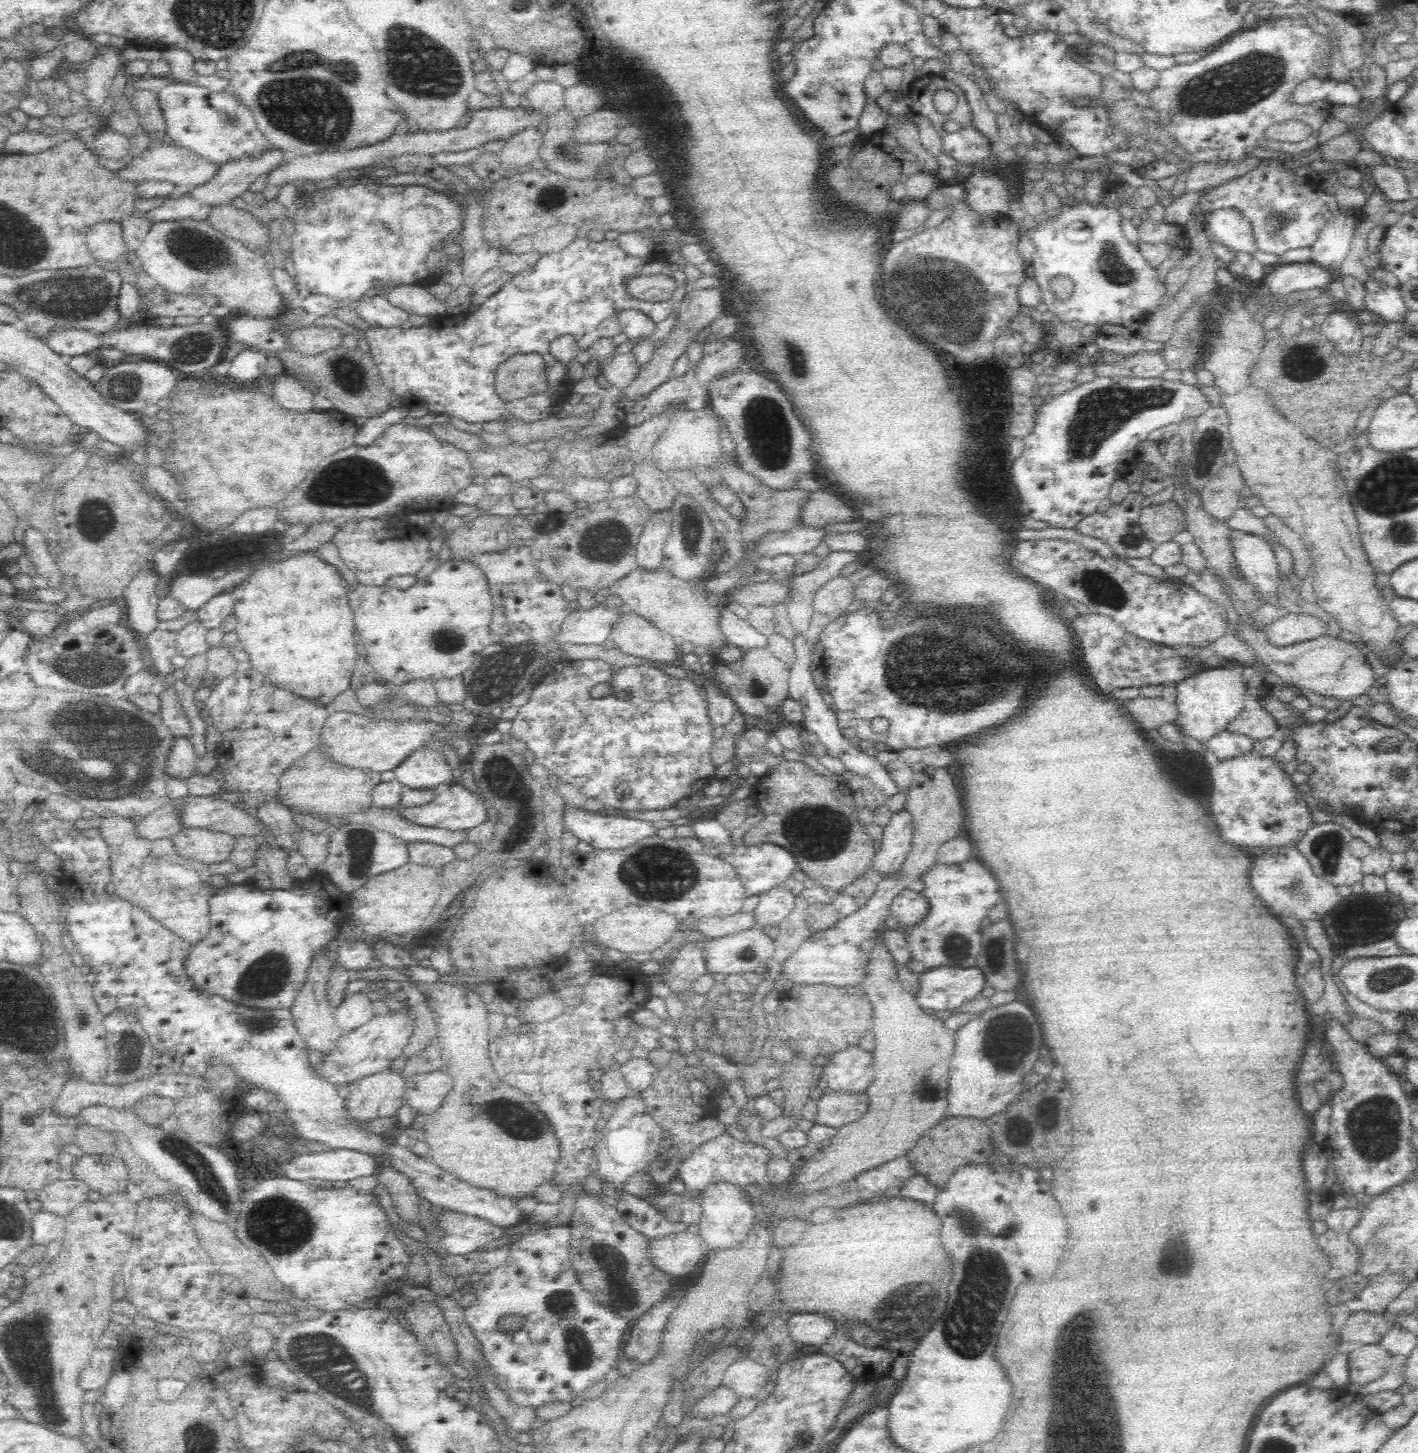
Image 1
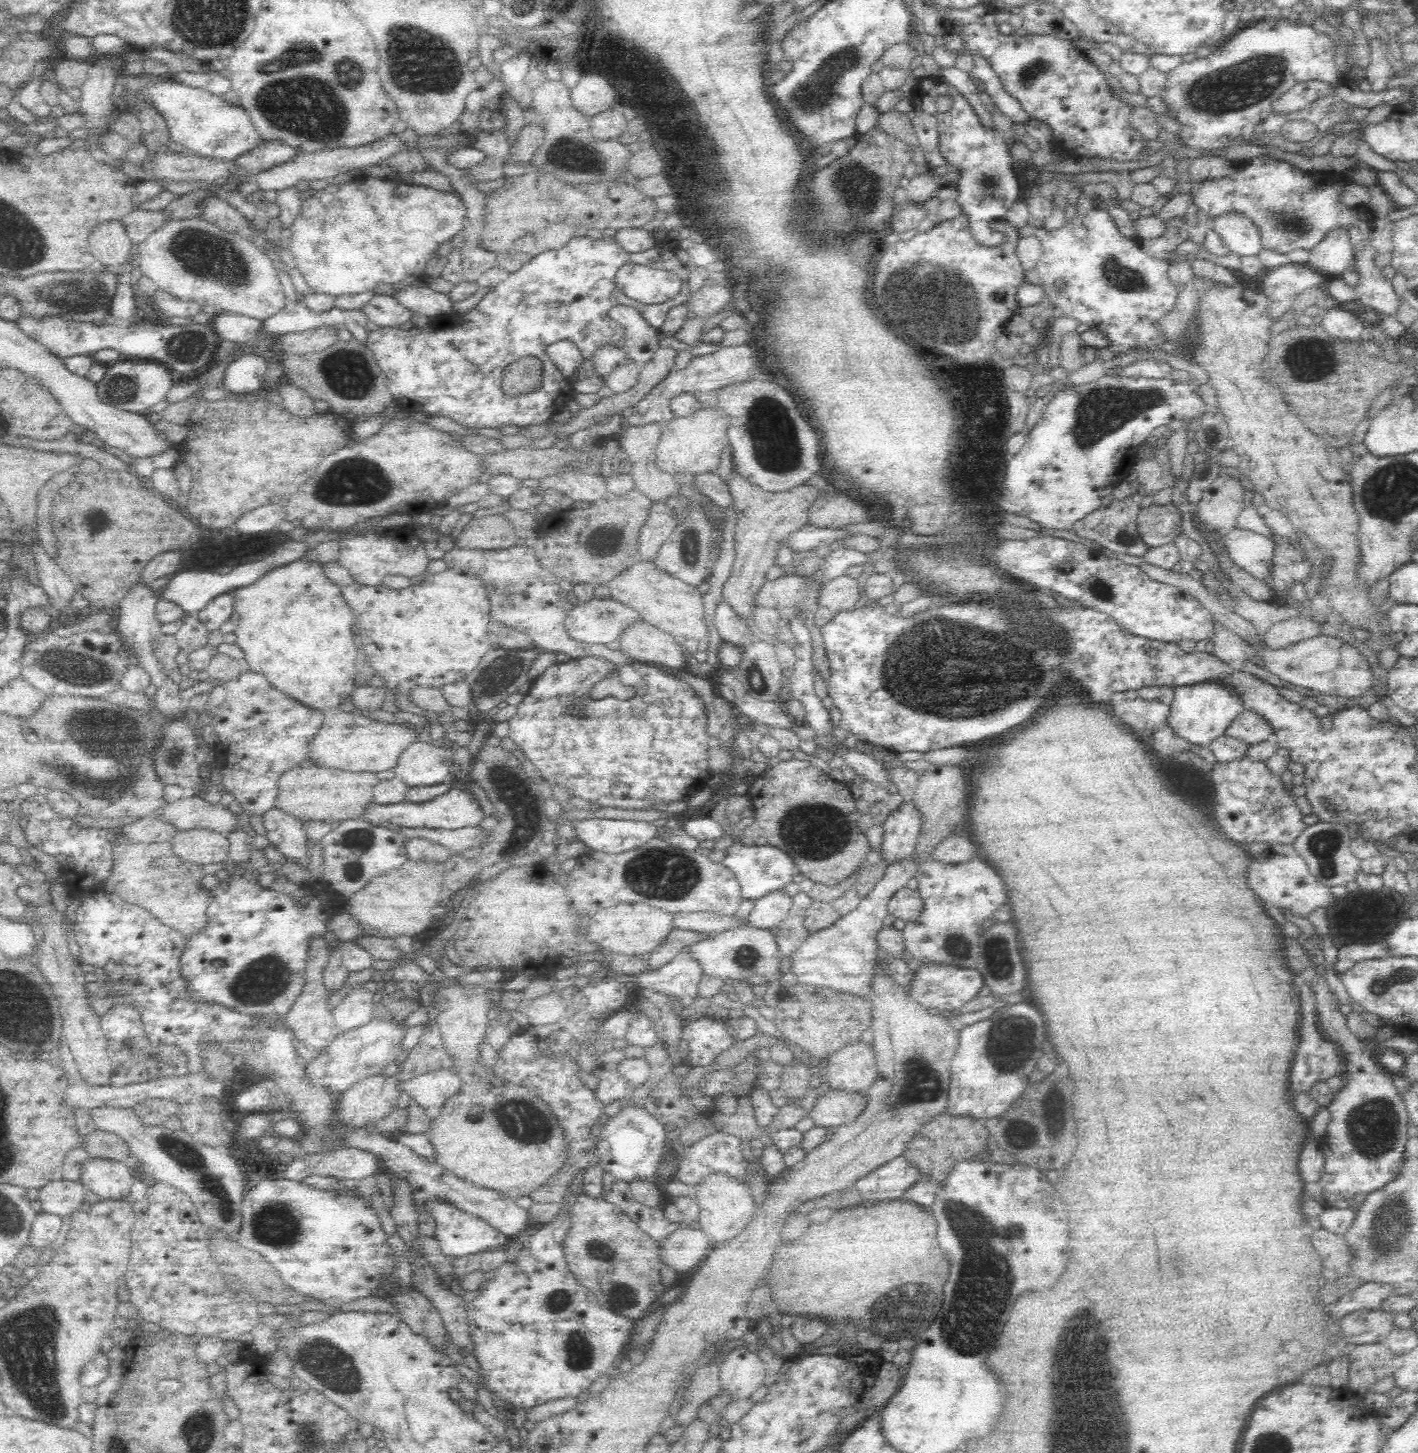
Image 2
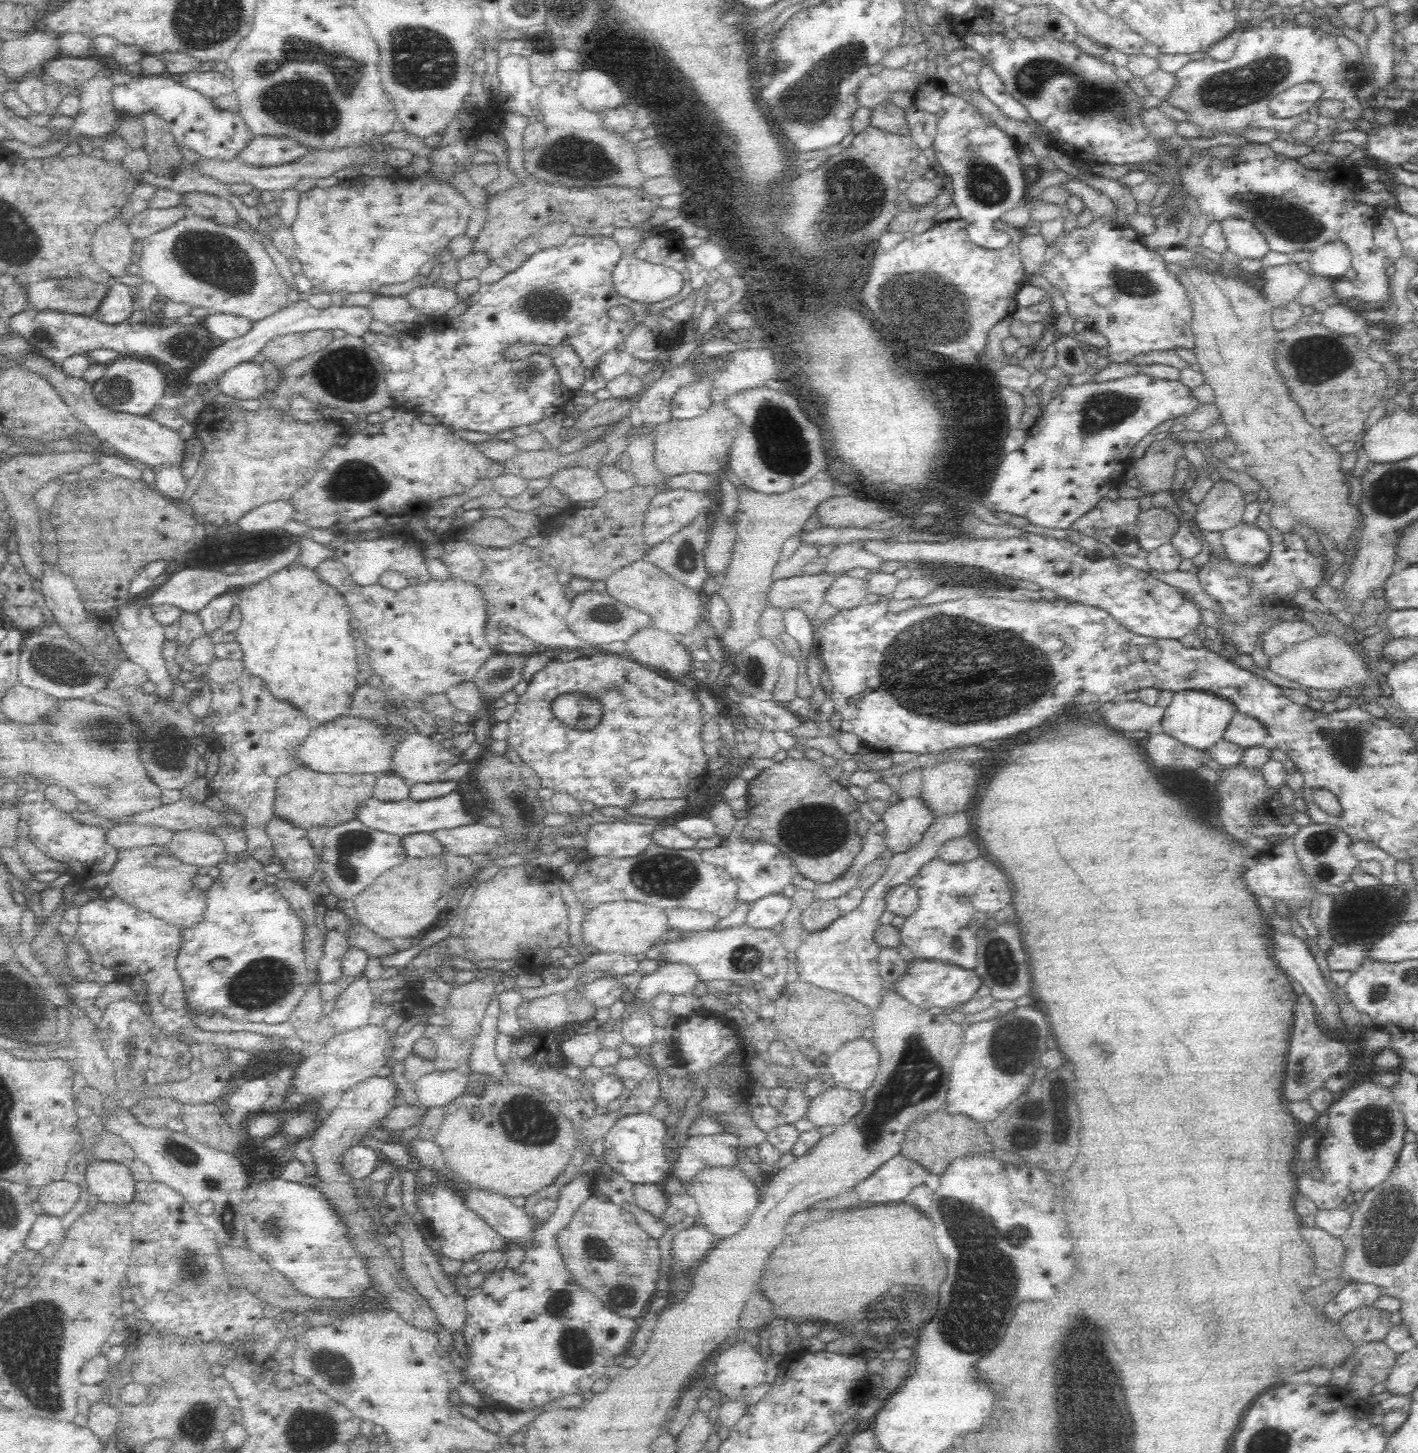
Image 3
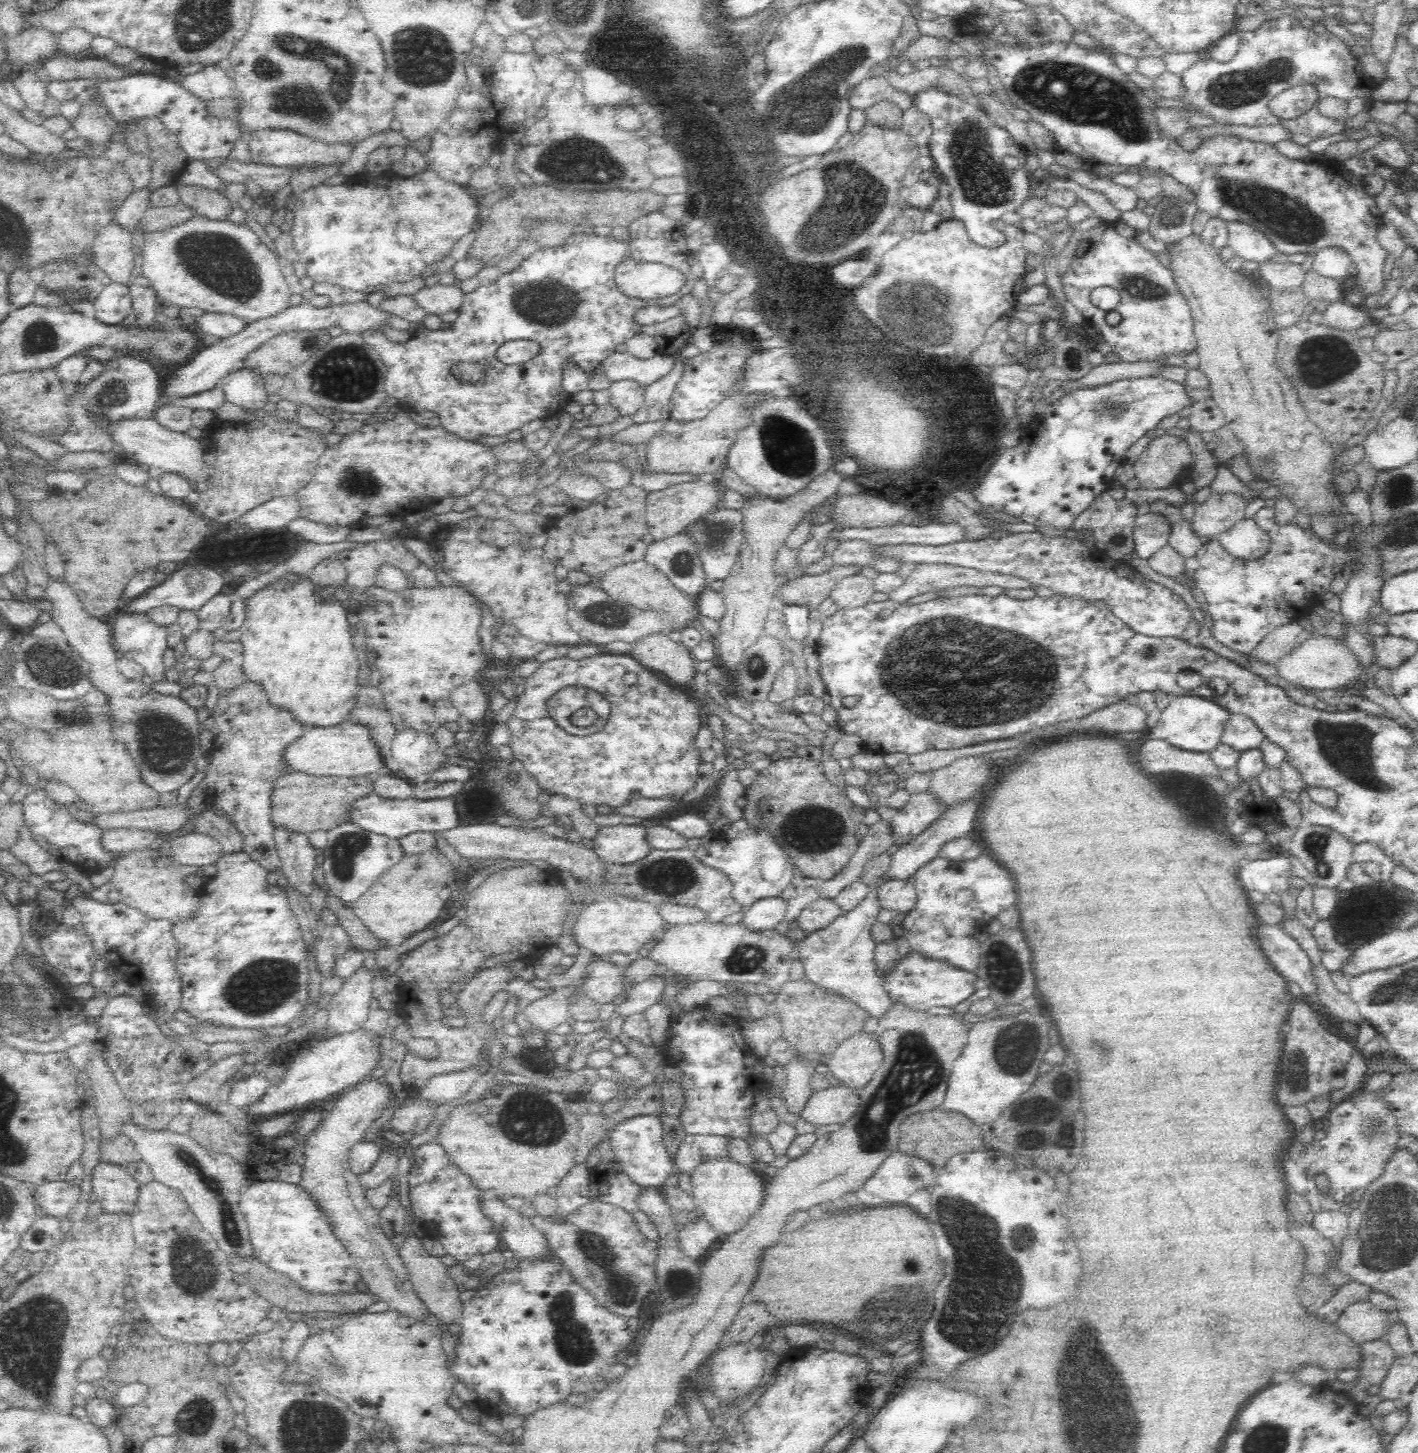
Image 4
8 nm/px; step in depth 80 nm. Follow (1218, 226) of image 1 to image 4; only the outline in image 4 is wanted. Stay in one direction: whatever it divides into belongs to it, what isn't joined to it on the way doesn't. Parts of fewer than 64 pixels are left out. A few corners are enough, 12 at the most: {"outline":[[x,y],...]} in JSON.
{"outline":[[1227,222],[1227,245],[1240,260],[1265,264],[1276,253],[1248,222]]}

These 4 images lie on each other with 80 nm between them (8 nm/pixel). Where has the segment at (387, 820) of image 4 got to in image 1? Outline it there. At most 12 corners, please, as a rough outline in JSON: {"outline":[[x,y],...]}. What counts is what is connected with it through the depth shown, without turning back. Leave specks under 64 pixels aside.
{"outline":[[437,791],[400,815],[420,826],[452,832],[489,821],[479,791]]}

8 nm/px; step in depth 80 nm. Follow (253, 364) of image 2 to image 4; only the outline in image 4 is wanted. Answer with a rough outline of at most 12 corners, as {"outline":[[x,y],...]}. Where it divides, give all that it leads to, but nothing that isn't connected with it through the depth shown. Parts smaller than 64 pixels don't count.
{"outline":[[251,368],[232,370],[222,384],[225,401],[253,414],[263,413],[263,375]]}

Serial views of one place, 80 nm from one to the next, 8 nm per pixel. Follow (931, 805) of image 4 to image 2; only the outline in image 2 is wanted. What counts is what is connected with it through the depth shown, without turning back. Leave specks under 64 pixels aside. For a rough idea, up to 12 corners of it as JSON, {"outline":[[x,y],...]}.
{"outline":[[910,801],[883,825],[884,868],[912,855],[921,815]]}

